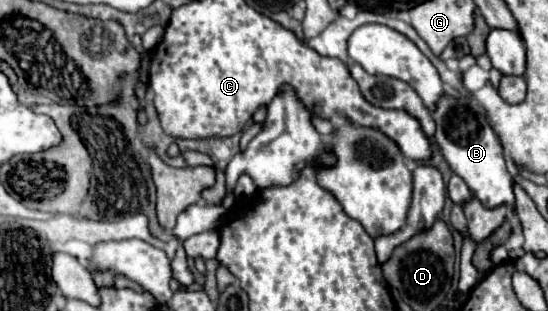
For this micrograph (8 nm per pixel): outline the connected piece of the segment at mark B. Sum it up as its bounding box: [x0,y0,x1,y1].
[433,95,515,209]

